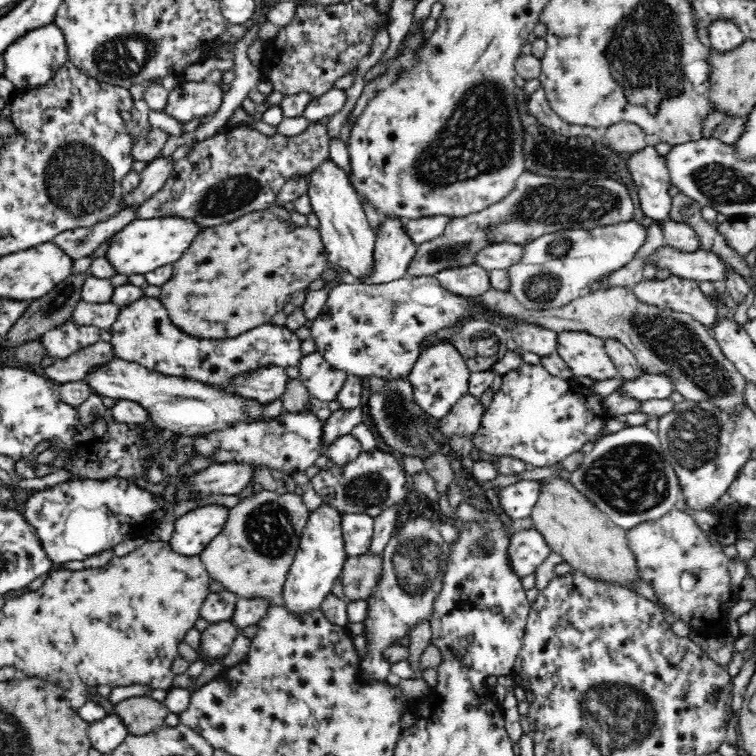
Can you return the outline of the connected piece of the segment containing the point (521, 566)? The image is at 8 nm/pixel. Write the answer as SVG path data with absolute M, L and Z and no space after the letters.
M533 527L519 528L512 536L508 546L508 557L512 570L523 579L534 573L536 568L548 558L551 548L542 533Z

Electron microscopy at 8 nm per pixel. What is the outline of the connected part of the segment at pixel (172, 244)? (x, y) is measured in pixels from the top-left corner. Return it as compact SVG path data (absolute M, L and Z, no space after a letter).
M165 216L162 218L134 219L122 230L113 234L109 239L109 246L105 258L110 261L116 274L146 274L162 265L173 264L180 260L194 239L203 228L194 220L178 216Z

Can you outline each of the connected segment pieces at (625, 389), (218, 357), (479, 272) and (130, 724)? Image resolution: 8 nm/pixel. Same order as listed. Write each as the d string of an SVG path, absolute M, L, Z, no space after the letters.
M644 372L636 376L634 380L623 380L623 385L618 389L623 394L632 398L637 398L641 402L650 398L670 398L674 392L674 383L664 374L654 374Z
M146 296L122 307L110 332L111 343L118 358L141 364L164 375L200 381L232 393L235 390L231 390L231 382L237 376L260 367L299 366L305 355L300 348L303 341L300 337L285 325L274 325L271 322L261 324L241 335L220 340L190 336L174 326L159 298Z
M474 263L460 268L446 268L435 275L446 290L456 295L474 298L491 289L488 272L489 270Z
M151 696L129 697L114 705L114 713L122 718L129 734L145 735L165 727L169 710Z

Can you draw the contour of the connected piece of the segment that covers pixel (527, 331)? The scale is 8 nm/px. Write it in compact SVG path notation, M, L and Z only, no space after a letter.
M523 322L510 330L518 349L534 352L540 357L556 353L556 334L553 330Z

